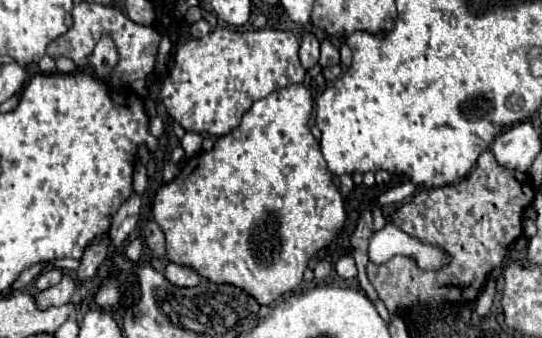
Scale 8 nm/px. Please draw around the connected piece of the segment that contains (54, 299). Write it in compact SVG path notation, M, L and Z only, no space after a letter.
M64 275L62 281L46 291L40 291L36 293L36 301L42 309L46 309L46 305L64 305L72 299L72 293L76 289L76 281L70 277L70 275Z

